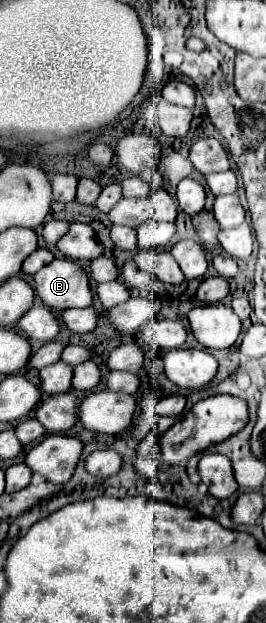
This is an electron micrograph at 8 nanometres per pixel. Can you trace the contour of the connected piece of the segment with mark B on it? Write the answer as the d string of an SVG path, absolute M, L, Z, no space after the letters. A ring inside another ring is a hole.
M53 259L49 265L39 269L33 279L39 299L55 311L89 307L93 301L89 277L71 259Z

